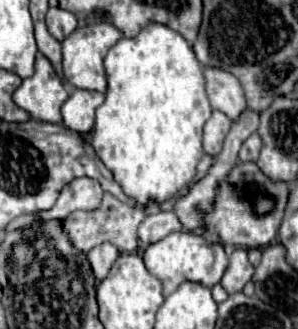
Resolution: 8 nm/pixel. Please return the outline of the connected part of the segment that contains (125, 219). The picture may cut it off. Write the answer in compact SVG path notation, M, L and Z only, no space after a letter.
M105 192L103 202L97 210L91 212L73 212L67 218L61 220L61 228L65 232L65 236L69 238L71 246L77 248L79 252L89 252L93 246L109 242L113 244L119 252L133 252L137 248L137 228L145 218L145 208L137 206L137 204L129 204L129 202L121 202L119 198L115 198L113 194Z

